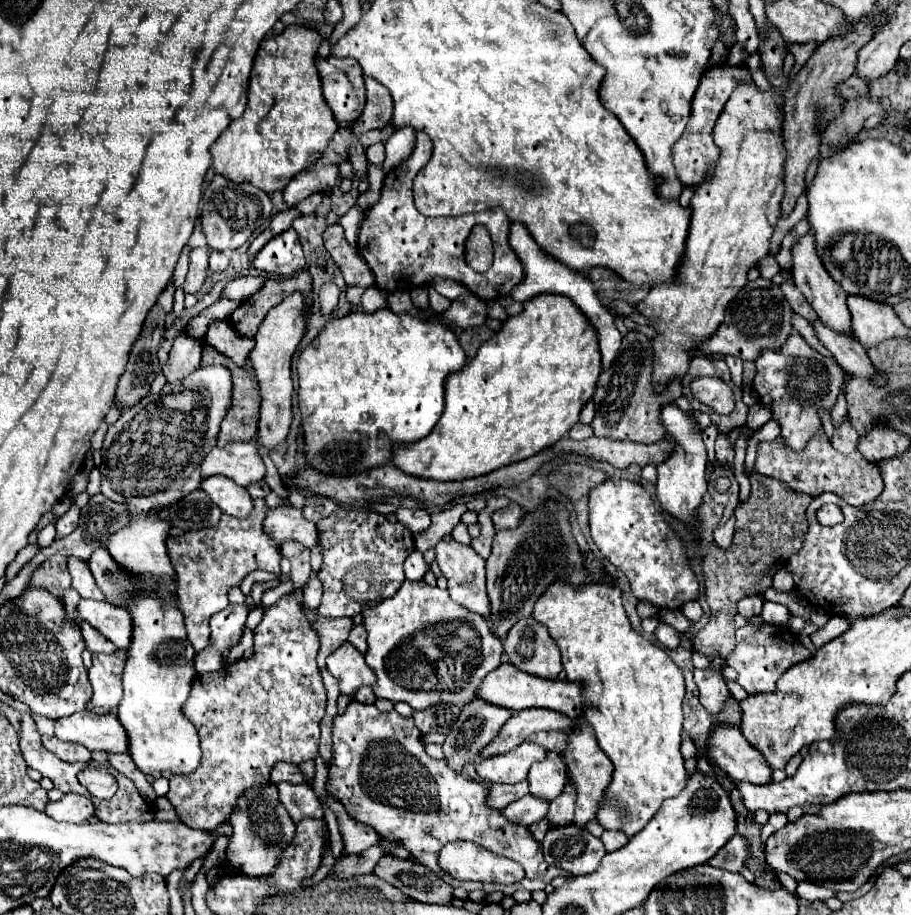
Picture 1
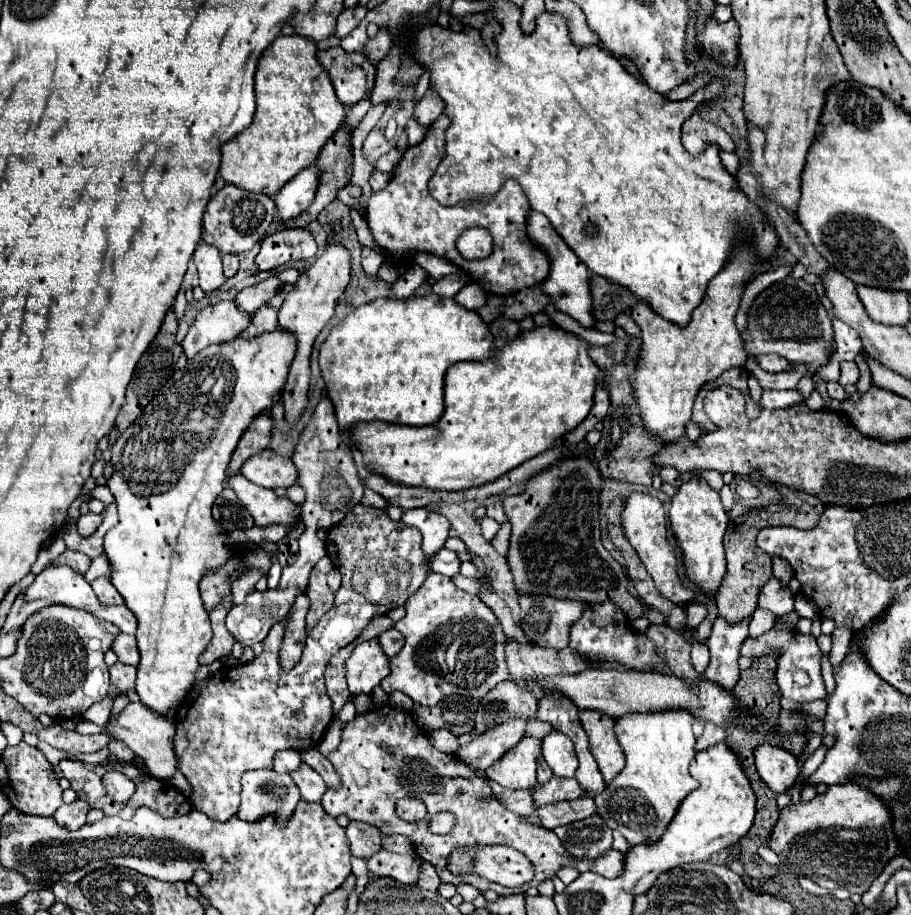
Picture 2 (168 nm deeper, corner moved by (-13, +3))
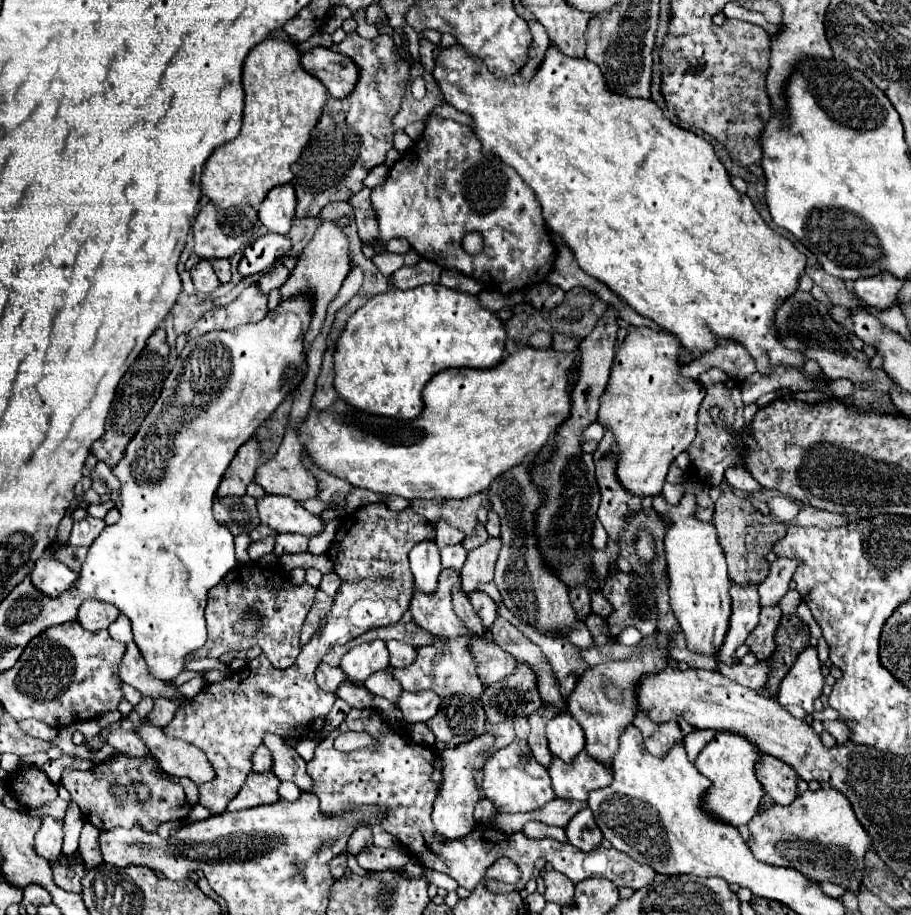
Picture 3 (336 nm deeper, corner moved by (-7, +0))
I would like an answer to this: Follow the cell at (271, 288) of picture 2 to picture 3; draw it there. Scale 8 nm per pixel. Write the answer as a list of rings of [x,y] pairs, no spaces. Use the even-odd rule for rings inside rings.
[[[277,264],[277,266],[269,268],[269,270],[261,276],[259,286],[261,286],[261,290],[263,290],[265,294],[269,294],[271,290],[279,288],[287,278],[289,278],[289,270],[287,270],[283,264]]]

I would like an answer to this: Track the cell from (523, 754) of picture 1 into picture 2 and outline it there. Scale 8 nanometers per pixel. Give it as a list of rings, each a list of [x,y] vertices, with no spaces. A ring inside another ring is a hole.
[[[523,737],[497,763],[487,767],[485,773],[501,787],[533,789],[541,755],[541,741],[535,737]]]

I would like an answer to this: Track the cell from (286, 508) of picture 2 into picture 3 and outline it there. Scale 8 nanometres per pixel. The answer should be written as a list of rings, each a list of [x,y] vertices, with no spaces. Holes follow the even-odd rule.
[[[263,496],[257,500],[257,510],[261,524],[271,526],[279,534],[295,532],[311,538],[325,528],[325,522],[319,514],[311,514],[299,502],[289,500],[287,496]]]

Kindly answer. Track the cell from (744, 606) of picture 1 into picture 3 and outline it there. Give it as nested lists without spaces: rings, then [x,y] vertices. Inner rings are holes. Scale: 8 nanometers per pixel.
[[[777,558],[771,564],[769,576],[759,584],[761,606],[775,606],[785,596],[797,564],[799,560],[793,558]]]

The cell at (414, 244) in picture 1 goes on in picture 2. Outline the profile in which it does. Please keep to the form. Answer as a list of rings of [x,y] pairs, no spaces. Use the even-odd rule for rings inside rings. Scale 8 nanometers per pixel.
[[[439,117],[435,123],[431,123],[425,139],[419,145],[409,147],[405,151],[387,187],[371,195],[367,203],[365,221],[377,245],[397,261],[405,261],[409,253],[417,253],[417,251],[425,251],[441,259],[447,259],[449,263],[461,267],[487,293],[501,295],[501,297],[515,295],[527,287],[539,285],[549,275],[549,259],[527,237],[525,221],[529,215],[529,205],[517,181],[507,181],[493,197],[493,201],[487,205],[459,203],[455,207],[443,207],[437,201],[433,201],[433,197],[427,193],[427,177],[435,173],[439,161],[445,157],[447,127],[449,127],[447,117]],[[471,227],[483,227],[491,233],[493,253],[489,257],[479,261],[465,261],[459,255],[455,241],[463,231]]]

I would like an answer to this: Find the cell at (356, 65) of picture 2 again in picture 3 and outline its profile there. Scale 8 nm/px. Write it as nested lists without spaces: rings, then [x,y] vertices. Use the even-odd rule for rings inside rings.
[[[311,48],[301,54],[301,66],[311,76],[319,78],[333,98],[345,98],[357,84],[357,68],[349,58],[329,48]]]

